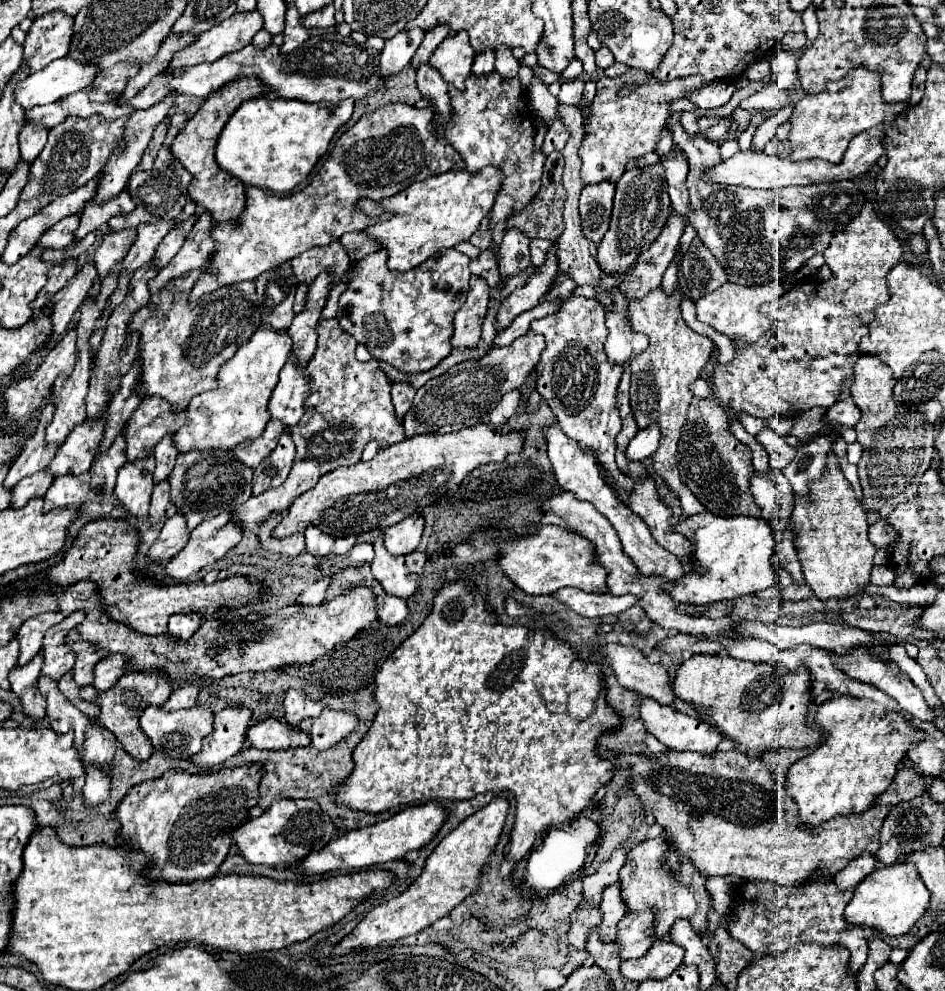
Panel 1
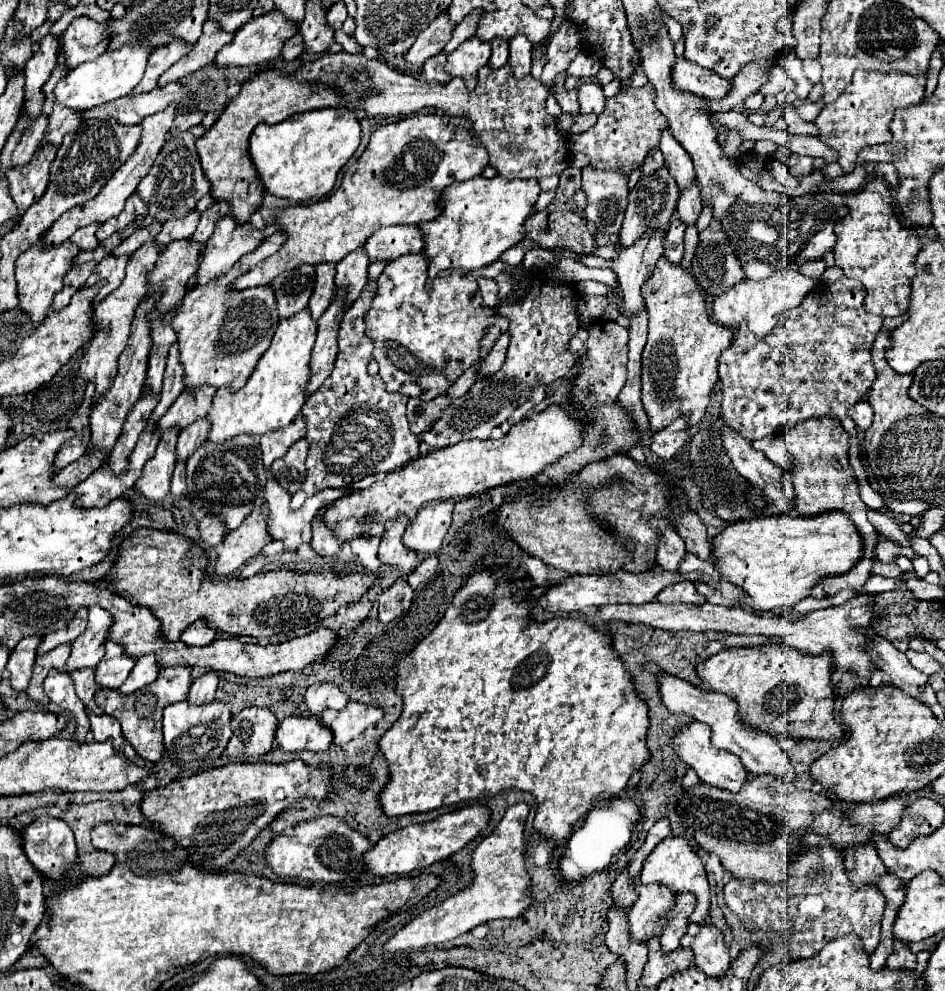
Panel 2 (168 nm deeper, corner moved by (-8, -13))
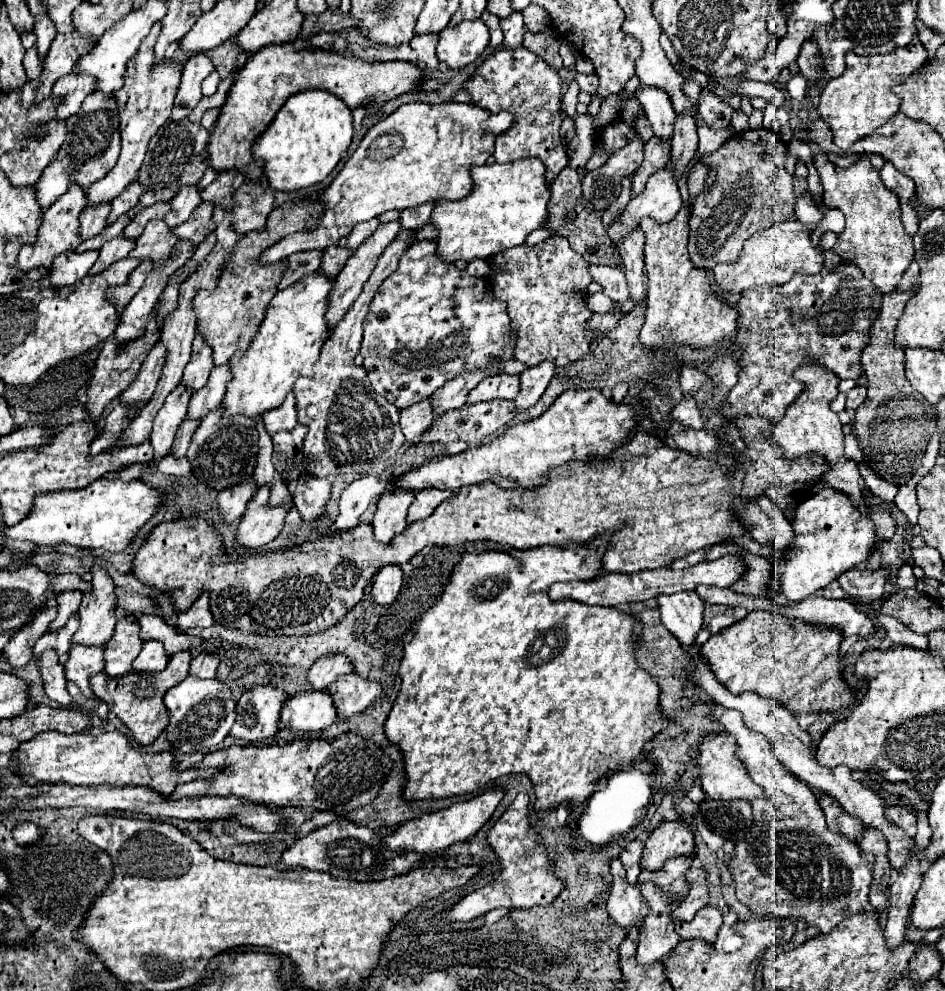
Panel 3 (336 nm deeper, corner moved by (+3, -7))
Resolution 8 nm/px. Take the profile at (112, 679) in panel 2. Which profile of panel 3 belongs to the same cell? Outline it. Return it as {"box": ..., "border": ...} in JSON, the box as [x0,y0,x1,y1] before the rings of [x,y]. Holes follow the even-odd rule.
{"box":[106,618,144,676],"border":[[[122,618],[116,624],[116,632],[106,648],[106,668],[108,676],[124,676],[132,670],[134,658],[140,654],[144,640],[140,638],[138,622],[130,618]]]}

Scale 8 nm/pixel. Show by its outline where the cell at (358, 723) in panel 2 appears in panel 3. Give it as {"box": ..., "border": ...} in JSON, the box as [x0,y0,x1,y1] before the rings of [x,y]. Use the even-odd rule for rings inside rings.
{"box":[328,672,382,720],"border":[[[352,672],[334,680],[328,692],[334,698],[338,718],[346,720],[368,708],[382,694],[382,684],[376,680],[366,680]]]}

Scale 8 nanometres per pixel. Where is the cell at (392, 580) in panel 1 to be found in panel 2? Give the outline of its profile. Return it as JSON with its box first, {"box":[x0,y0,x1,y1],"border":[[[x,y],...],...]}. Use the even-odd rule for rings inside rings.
{"box":[379,518,419,578],"border":[[[399,518],[399,522],[389,522],[387,524],[387,534],[383,534],[381,544],[379,544],[381,564],[403,572],[403,578],[407,578],[419,564],[417,554],[407,550],[401,544],[401,536],[405,532],[405,526],[407,526],[407,522],[403,522],[403,518]]]}

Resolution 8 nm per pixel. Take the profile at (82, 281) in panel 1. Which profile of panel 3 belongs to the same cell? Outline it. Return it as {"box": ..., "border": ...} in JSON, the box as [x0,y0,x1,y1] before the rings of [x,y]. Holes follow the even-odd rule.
{"box":[98,236,136,266],"border":[[[118,236],[118,238],[114,238],[114,240],[108,240],[108,242],[100,248],[100,258],[98,258],[98,262],[108,262],[108,266],[110,266],[110,264],[114,264],[116,260],[126,258],[134,246],[136,246],[136,240],[130,240],[130,238],[126,238],[126,236]]]}

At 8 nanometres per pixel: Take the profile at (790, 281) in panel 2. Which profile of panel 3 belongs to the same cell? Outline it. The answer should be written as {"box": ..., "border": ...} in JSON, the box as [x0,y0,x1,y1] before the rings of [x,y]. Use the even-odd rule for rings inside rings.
{"box":[714,220,824,294],"border":[[[790,220],[790,222],[782,222],[782,224],[774,224],[766,230],[758,230],[754,232],[742,252],[740,258],[736,262],[722,262],[714,266],[714,280],[718,286],[720,294],[742,294],[744,290],[752,288],[752,286],[776,286],[776,284],[786,284],[788,280],[792,280],[794,274],[816,274],[822,270],[824,266],[824,256],[822,252],[818,252],[812,244],[812,232],[818,226],[806,226],[798,220]]]}

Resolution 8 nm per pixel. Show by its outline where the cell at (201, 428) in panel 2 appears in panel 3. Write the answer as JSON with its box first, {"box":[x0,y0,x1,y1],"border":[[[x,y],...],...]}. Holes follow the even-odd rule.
{"box":[188,364,232,420],"border":[[[228,364],[214,366],[208,378],[208,384],[200,388],[200,392],[192,394],[192,400],[188,406],[188,418],[194,418],[194,420],[204,418],[212,408],[216,408],[216,404],[220,404],[220,400],[224,398],[226,384],[230,380],[232,380],[232,372]]]}

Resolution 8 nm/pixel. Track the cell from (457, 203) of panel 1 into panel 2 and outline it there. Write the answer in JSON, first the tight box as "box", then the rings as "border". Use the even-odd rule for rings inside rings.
{"box":[419,176,539,280],"border":[[[477,176],[447,186],[439,198],[441,214],[431,222],[419,224],[425,240],[423,256],[429,262],[429,280],[445,268],[479,270],[495,262],[507,248],[523,238],[521,226],[531,216],[537,196],[539,184],[535,184],[535,180],[505,180],[501,176]]]}

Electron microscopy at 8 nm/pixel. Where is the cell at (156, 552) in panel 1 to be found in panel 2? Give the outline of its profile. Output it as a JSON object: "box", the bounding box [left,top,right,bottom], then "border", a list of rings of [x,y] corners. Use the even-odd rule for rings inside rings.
{"box":[197,514,225,548],"border":[[[207,514],[199,522],[197,530],[199,530],[199,542],[203,546],[207,546],[207,548],[219,546],[221,540],[223,540],[223,536],[225,536],[225,526],[223,526],[221,518],[219,516],[213,516],[213,514]]]}

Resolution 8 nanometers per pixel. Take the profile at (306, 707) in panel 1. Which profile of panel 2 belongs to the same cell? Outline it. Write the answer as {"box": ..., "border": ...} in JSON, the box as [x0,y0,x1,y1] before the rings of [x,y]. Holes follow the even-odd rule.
{"box":[305,684,347,718],"border":[[[313,684],[305,692],[305,706],[311,718],[321,716],[325,710],[343,710],[347,696],[335,684]]]}

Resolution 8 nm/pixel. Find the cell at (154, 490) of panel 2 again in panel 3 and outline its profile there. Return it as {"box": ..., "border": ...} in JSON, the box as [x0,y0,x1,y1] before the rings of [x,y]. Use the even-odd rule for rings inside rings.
{"box":[148,384,192,468],"border":[[[178,384],[170,396],[166,398],[164,406],[160,408],[160,412],[154,418],[154,430],[150,434],[150,442],[152,448],[156,450],[156,460],[152,460],[152,464],[148,464],[150,468],[156,468],[158,462],[170,454],[172,442],[174,442],[174,434],[178,430],[178,426],[182,424],[182,420],[186,418],[186,410],[188,410],[188,402],[192,398],[192,390],[188,390],[184,384]]]}

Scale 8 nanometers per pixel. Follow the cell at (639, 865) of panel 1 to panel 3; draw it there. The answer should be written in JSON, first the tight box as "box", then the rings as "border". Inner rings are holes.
{"box":[642,820,694,870],"border":[[[682,820],[658,824],[646,840],[642,868],[660,870],[666,860],[694,852],[692,828]]]}

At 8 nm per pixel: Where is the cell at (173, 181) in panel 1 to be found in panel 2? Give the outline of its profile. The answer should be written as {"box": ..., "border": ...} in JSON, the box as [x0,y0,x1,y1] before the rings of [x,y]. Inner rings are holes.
{"box":[137,132,209,226],"border":[[[189,132],[181,134],[179,138],[173,138],[169,140],[163,150],[159,152],[155,164],[151,166],[149,174],[143,178],[143,182],[139,182],[137,186],[137,194],[143,202],[153,202],[151,204],[151,210],[147,216],[139,218],[137,226],[147,226],[151,222],[167,222],[167,220],[177,220],[177,218],[183,218],[187,216],[189,212],[195,210],[197,202],[209,194],[209,180],[203,176],[203,170],[201,170],[201,164],[199,164],[199,156],[197,156],[197,150],[195,150],[195,136],[191,136]]]}

